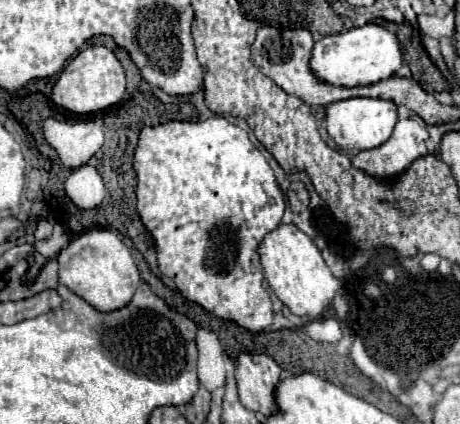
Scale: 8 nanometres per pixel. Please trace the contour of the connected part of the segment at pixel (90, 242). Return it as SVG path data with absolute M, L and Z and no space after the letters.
M92 227L74 237L69 246L57 254L57 262L59 284L67 286L99 312L115 312L127 306L141 282L129 248L123 244L118 232L108 228Z

